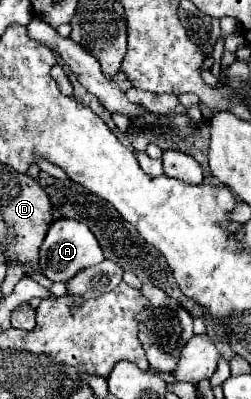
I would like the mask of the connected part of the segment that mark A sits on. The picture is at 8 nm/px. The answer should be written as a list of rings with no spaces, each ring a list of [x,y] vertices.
[[[64,217],[56,219],[50,225],[50,229],[46,233],[46,239],[40,247],[42,273],[52,281],[68,281],[80,269],[98,265],[102,261],[104,261],[104,255],[100,251],[100,245],[96,243],[96,237],[92,235],[92,231],[84,223],[80,223],[76,219],[64,219]]]

